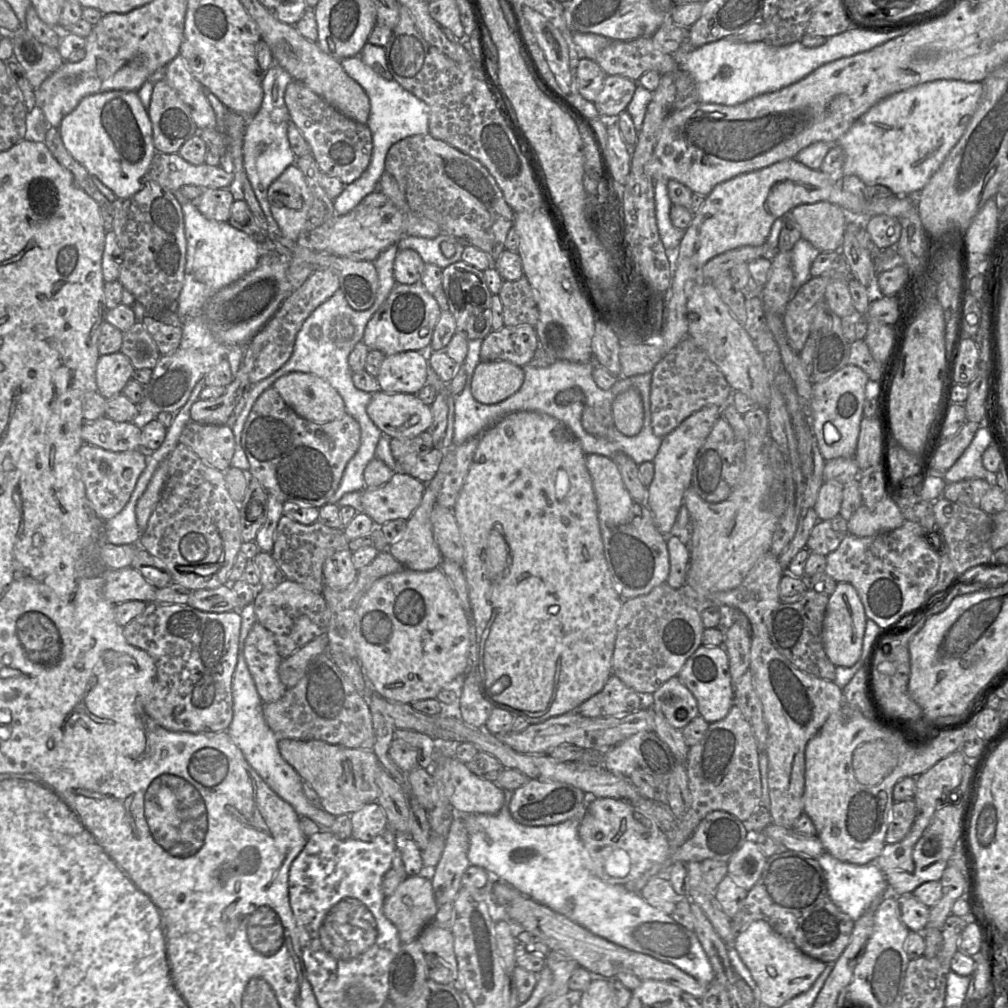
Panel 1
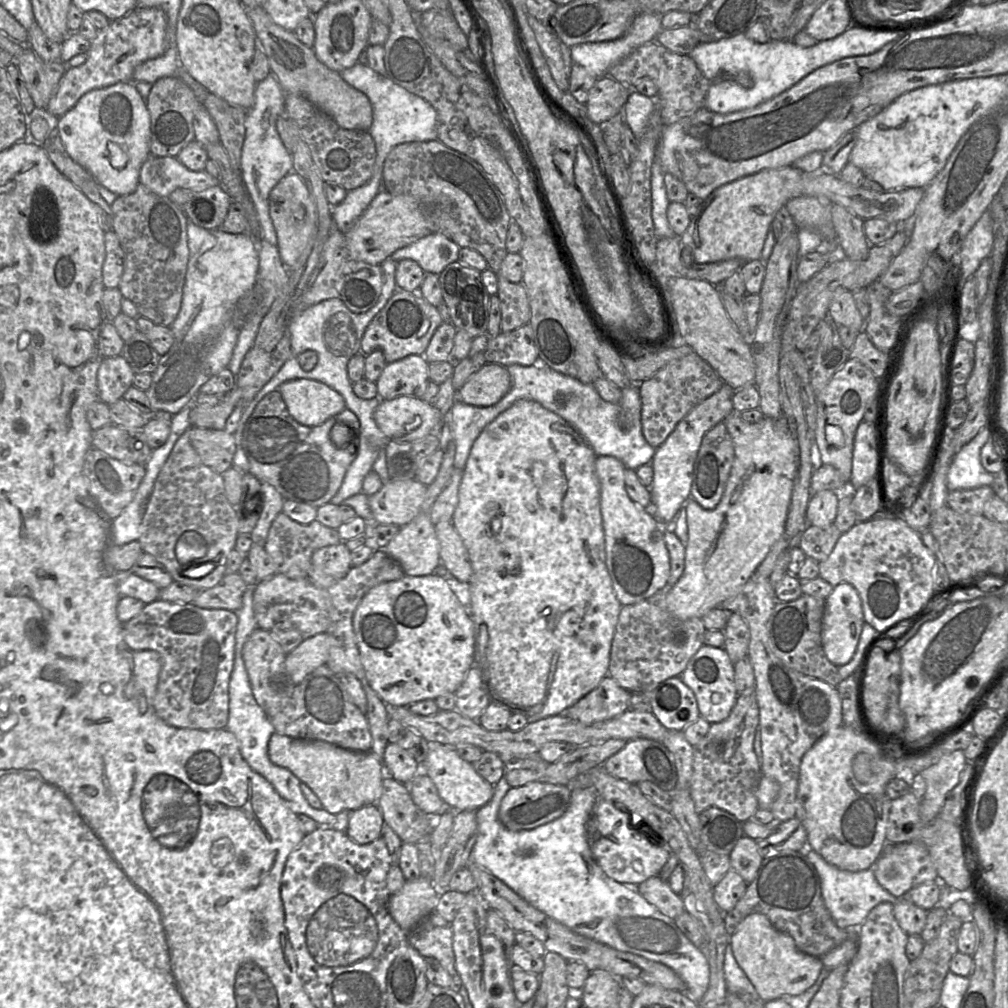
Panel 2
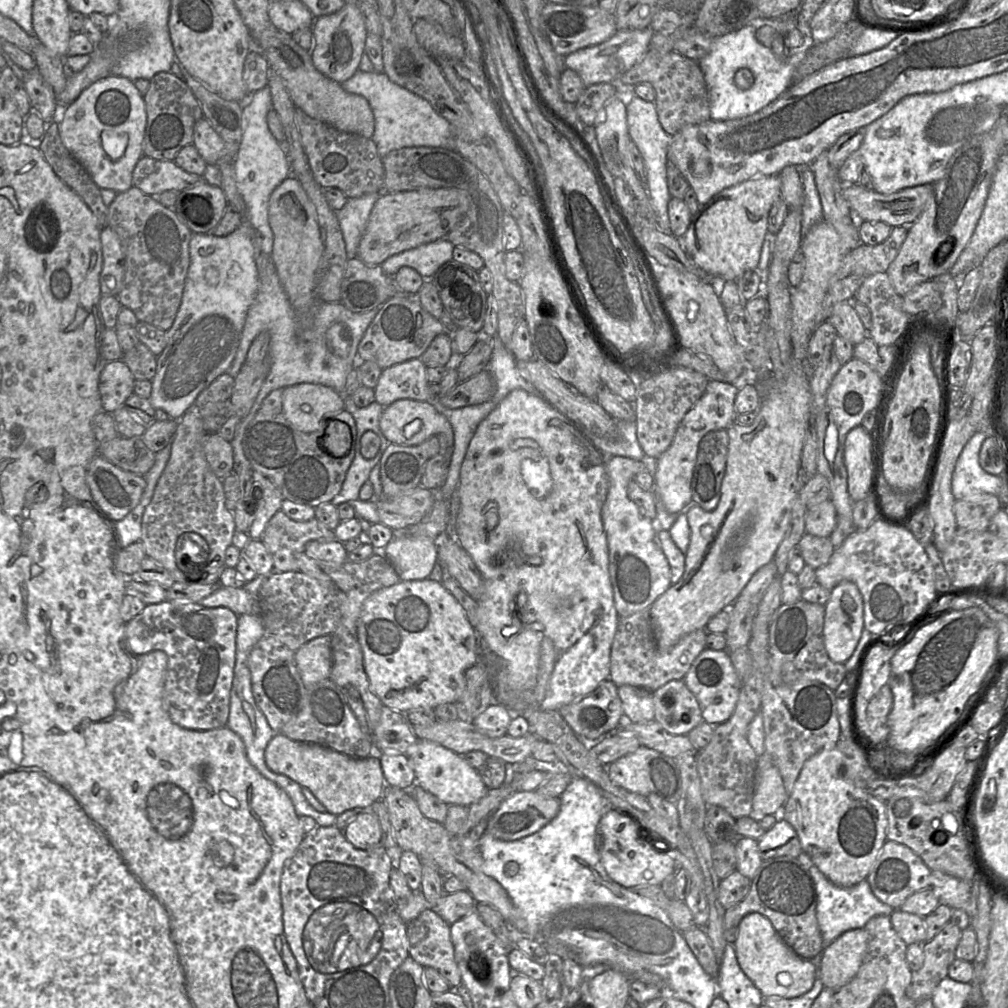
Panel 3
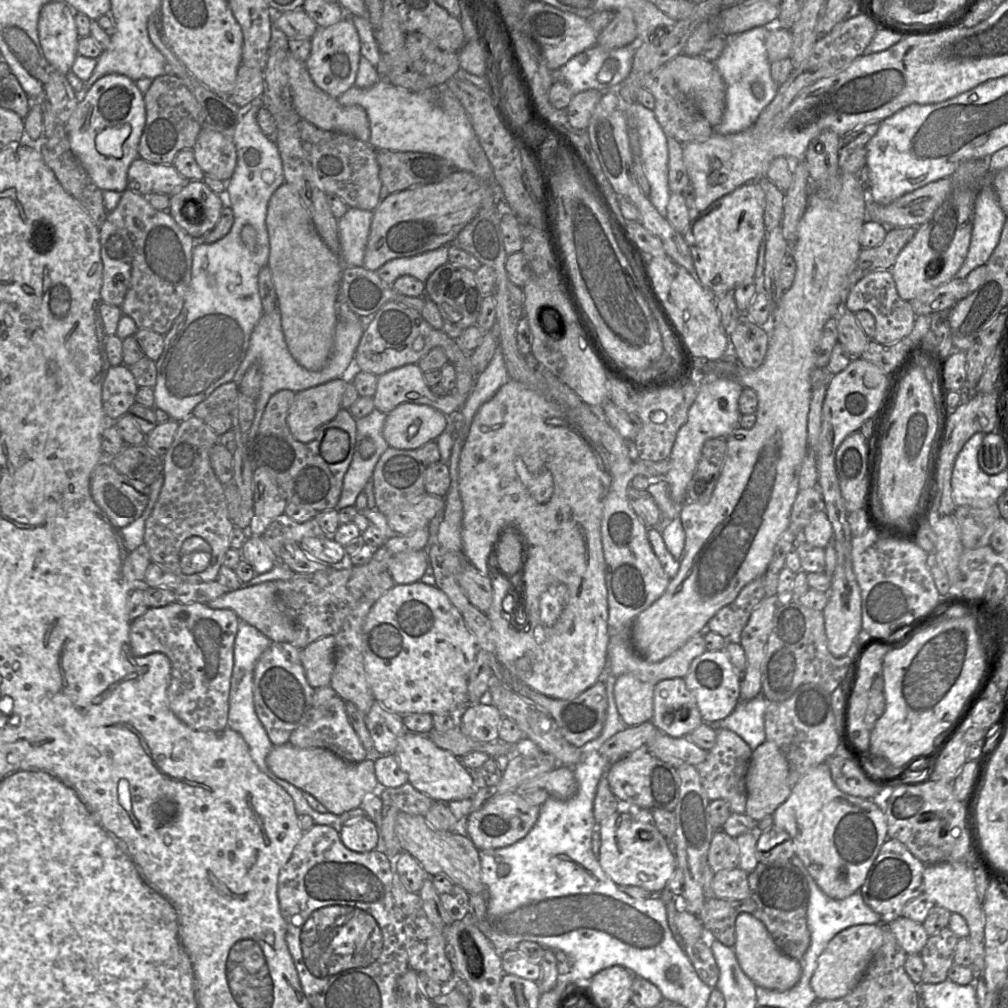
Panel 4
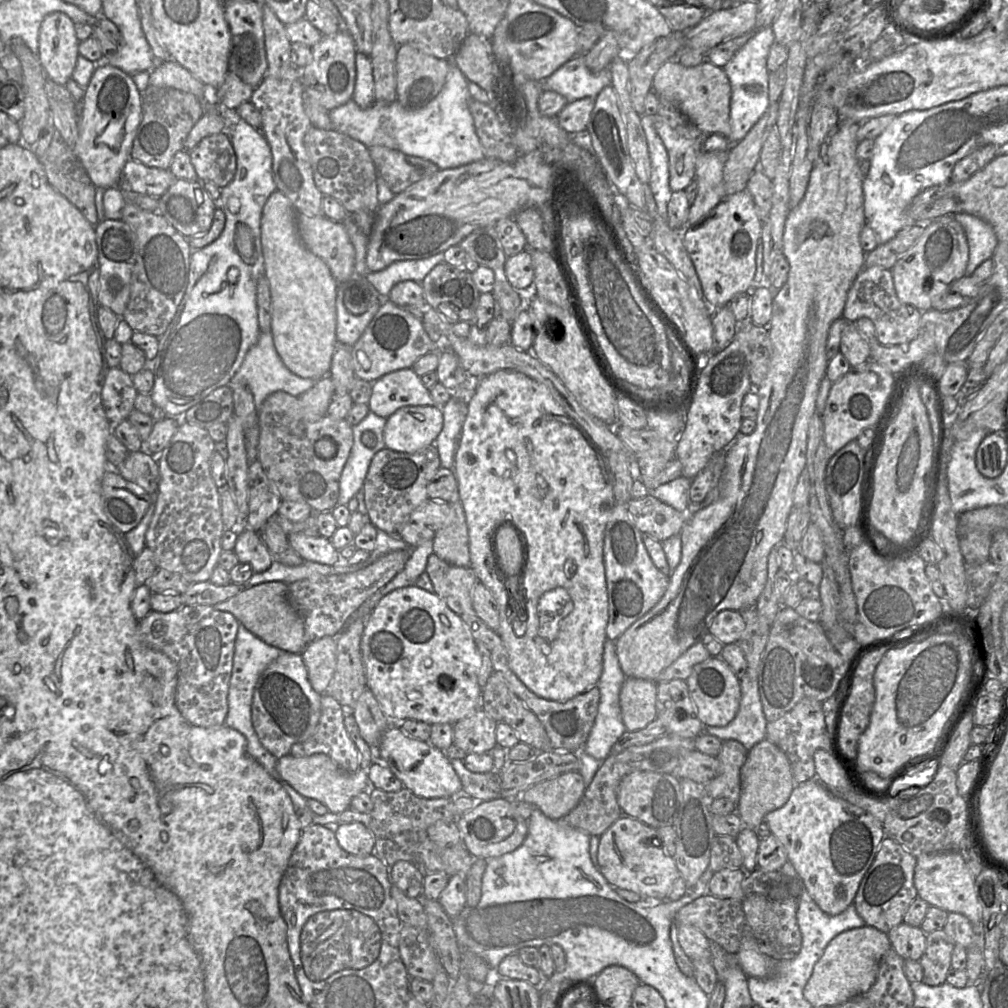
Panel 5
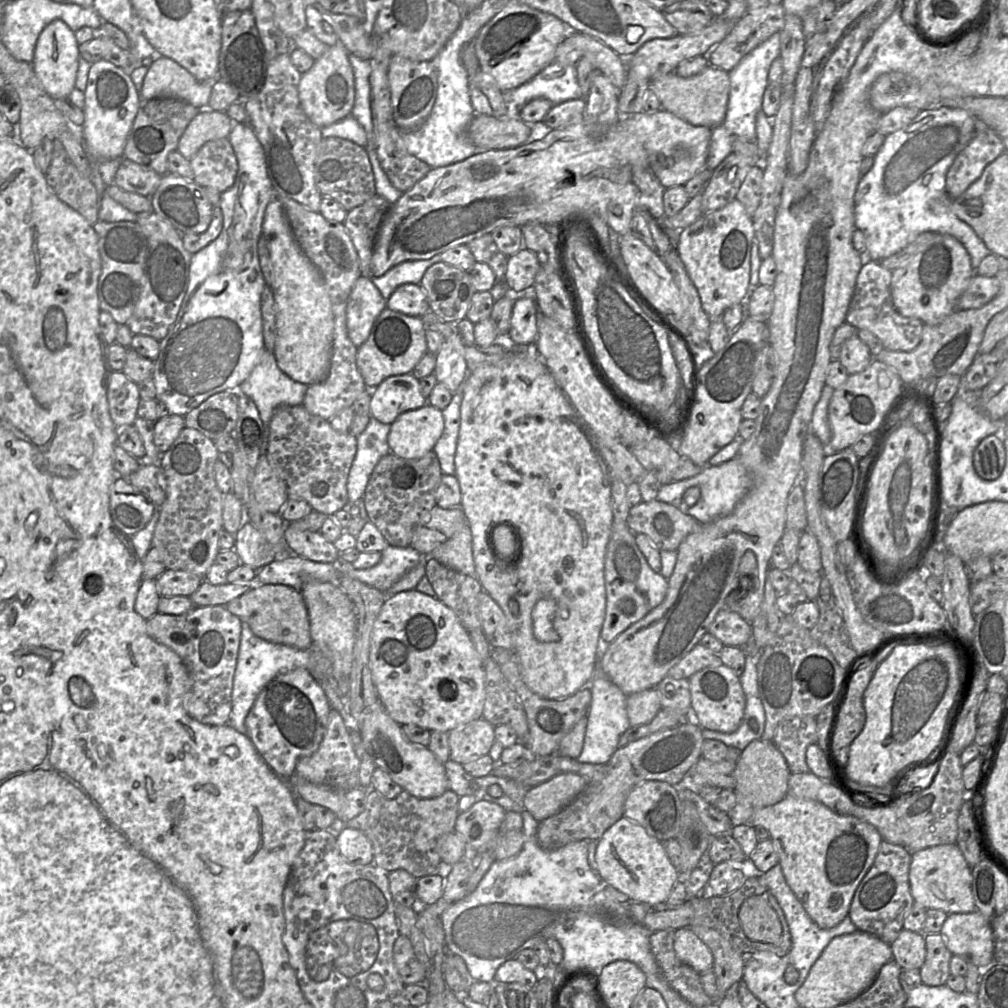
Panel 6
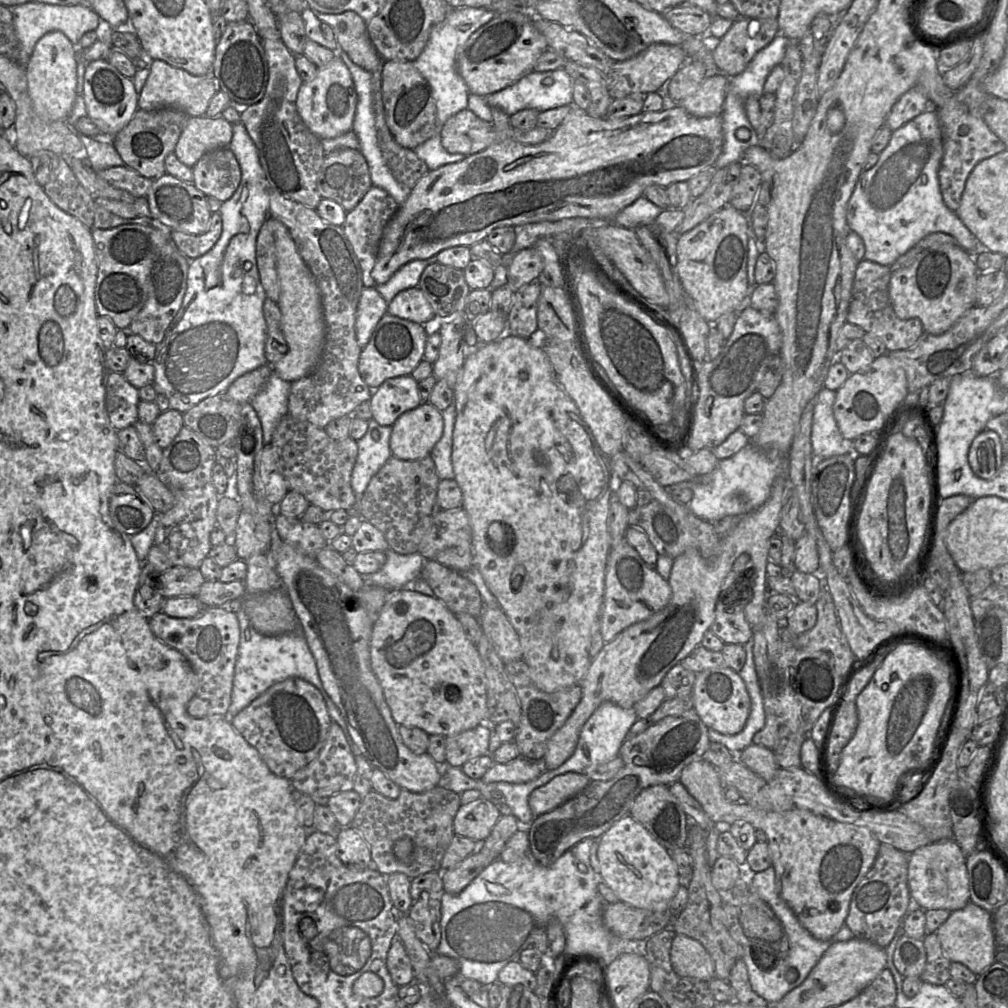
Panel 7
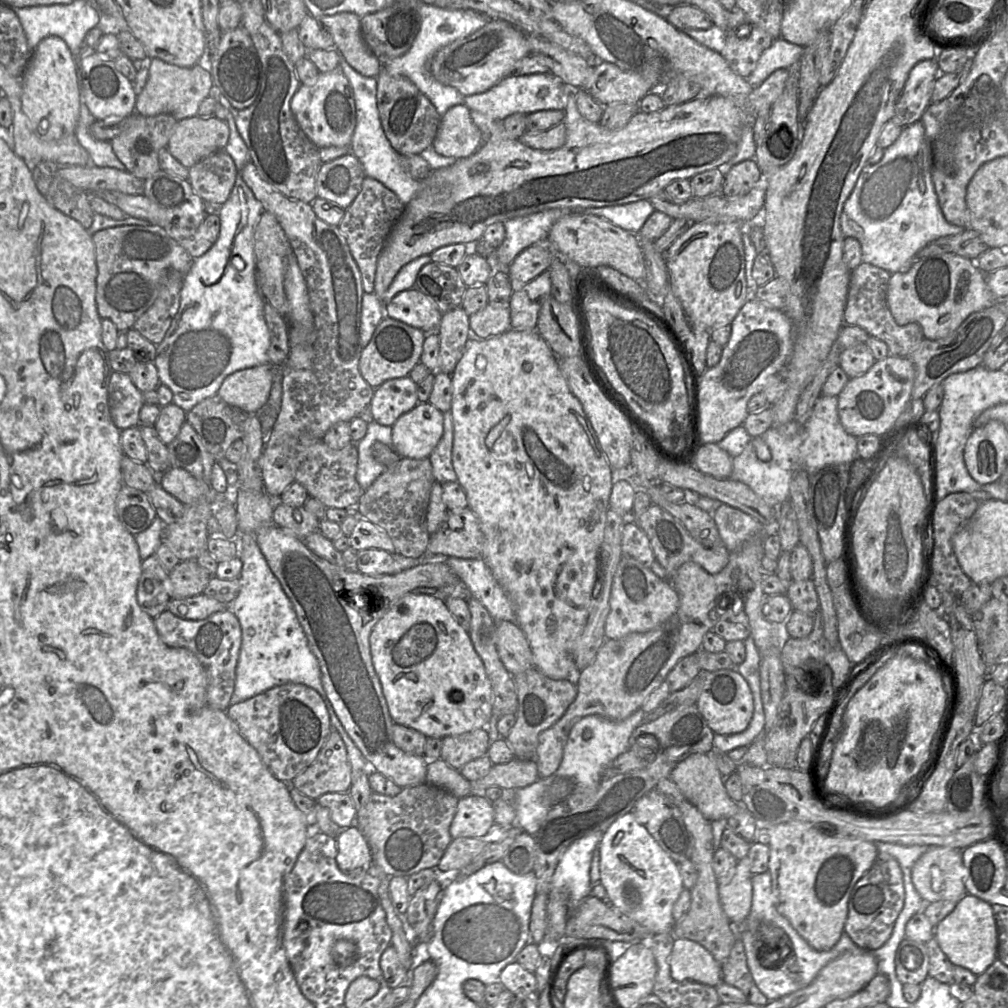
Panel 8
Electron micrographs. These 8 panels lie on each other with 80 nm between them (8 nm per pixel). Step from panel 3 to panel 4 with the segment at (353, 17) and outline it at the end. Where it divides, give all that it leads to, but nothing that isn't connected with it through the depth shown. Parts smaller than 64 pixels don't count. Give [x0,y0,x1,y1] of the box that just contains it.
[305,15,361,98]

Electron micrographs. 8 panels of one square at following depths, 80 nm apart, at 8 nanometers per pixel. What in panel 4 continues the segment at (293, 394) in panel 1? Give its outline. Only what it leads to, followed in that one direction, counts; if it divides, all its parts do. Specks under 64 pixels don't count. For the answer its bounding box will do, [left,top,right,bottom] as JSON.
[287,375,348,443]

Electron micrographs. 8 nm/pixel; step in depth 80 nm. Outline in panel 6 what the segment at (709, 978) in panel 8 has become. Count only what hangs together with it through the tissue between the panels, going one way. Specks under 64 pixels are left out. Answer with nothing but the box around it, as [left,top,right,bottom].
[674,928,713,974]

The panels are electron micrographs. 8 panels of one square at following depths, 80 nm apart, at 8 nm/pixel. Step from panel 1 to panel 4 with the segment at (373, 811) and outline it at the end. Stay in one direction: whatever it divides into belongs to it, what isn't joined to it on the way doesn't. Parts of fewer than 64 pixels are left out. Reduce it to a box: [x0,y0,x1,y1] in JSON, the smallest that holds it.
[339,815,378,853]

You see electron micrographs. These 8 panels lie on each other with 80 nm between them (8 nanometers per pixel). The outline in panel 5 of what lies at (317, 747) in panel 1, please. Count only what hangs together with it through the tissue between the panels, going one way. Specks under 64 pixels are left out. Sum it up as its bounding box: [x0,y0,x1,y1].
[276,753,371,814]

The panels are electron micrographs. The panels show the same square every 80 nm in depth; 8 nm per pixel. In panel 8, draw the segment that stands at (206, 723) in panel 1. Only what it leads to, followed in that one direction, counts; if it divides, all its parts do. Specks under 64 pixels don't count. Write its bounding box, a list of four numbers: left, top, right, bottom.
[154,606,241,711]

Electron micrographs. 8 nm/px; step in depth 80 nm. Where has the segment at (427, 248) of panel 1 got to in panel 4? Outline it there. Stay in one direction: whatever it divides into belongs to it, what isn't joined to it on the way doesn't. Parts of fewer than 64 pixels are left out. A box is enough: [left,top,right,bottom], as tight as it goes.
[376,245,448,285]

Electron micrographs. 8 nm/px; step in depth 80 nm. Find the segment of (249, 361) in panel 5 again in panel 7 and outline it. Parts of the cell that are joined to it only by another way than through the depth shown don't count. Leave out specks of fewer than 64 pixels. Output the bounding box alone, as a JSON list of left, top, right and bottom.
[250,372,291,445]

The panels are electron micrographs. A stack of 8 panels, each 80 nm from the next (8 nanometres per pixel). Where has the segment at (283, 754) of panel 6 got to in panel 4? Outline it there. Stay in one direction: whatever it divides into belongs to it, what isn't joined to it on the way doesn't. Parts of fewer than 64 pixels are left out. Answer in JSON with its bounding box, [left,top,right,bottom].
[254,643,314,746]

